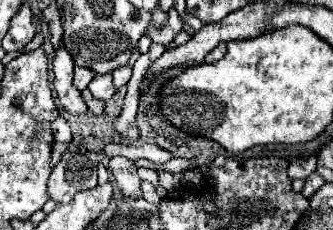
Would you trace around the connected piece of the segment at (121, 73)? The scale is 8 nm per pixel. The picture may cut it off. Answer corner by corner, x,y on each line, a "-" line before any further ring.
138,52
130,58
130,62
128,62
126,66
114,70
114,82
116,82
116,84
126,84
126,82
130,80
130,76
132,76
132,64
136,62
136,58
138,58

